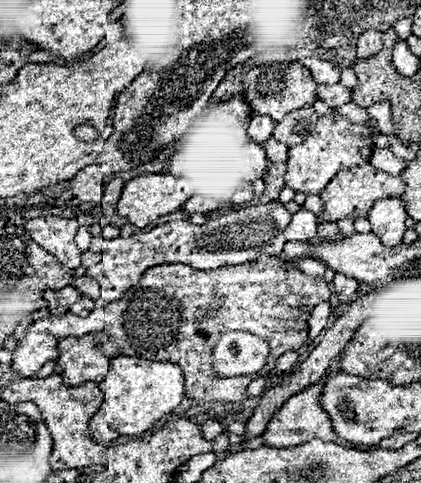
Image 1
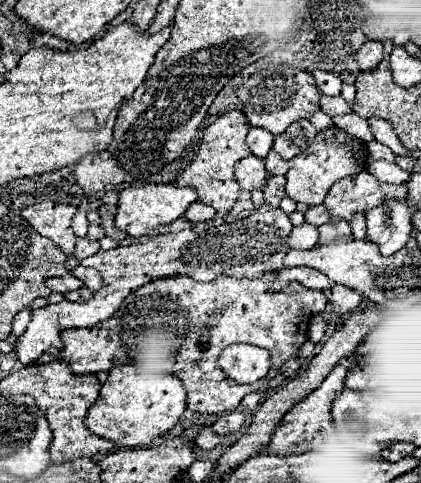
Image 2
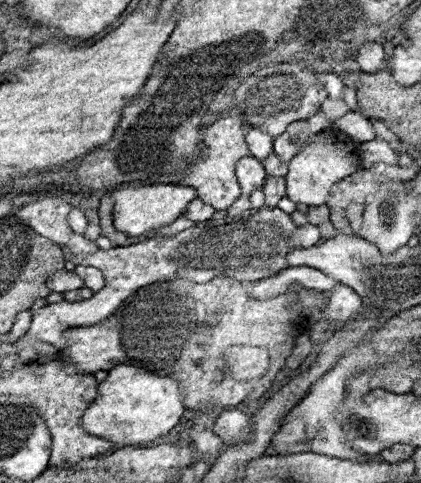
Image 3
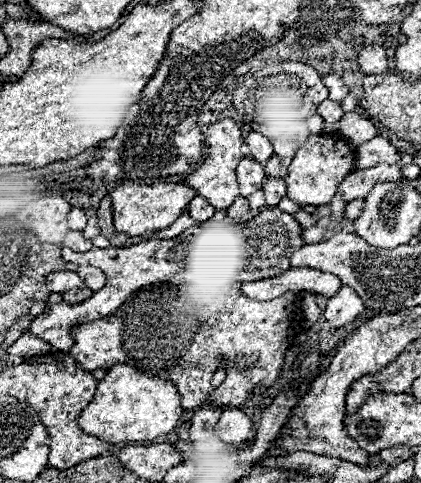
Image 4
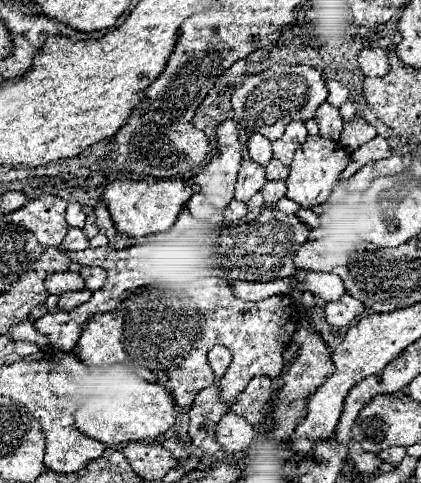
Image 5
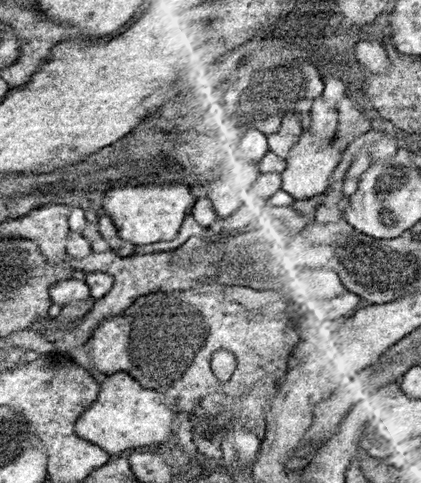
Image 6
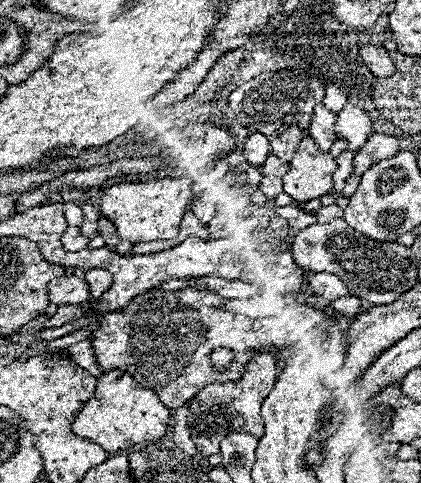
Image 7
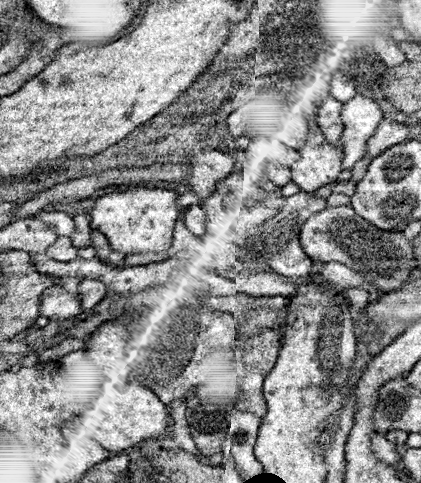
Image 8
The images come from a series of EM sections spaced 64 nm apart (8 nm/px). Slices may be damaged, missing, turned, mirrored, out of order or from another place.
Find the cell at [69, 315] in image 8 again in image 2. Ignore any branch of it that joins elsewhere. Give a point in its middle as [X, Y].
[59, 285]

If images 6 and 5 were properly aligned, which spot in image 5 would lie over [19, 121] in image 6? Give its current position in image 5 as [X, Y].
[15, 113]

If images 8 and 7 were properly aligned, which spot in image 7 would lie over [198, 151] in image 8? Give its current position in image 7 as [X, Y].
[199, 129]

